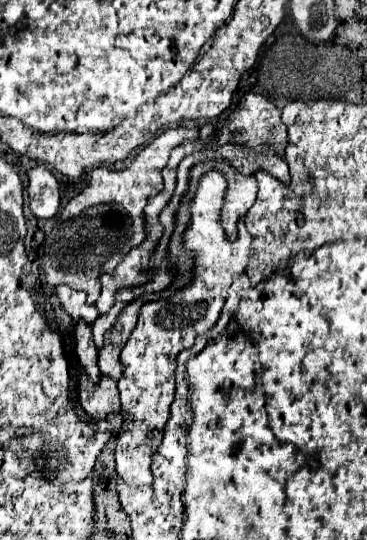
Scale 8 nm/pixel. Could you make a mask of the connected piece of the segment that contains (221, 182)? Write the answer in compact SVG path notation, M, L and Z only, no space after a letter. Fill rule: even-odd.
M212 169L204 173L198 181L198 189L190 201L190 225L182 235L182 247L194 255L194 267L192 267L192 281L182 287L182 291L176 291L172 295L172 301L162 303L162 301L148 301L140 307L138 313L138 323L132 329L122 353L120 353L120 363L122 363L122 377L118 379L118 389L120 389L120 417L122 417L122 427L124 431L116 439L116 471L118 475L130 483L130 485L150 485L152 483L152 473L150 473L150 455L158 449L162 443L162 433L164 425L170 419L170 405L174 401L174 371L176 371L176 355L182 349L190 349L194 345L196 335L208 331L216 321L222 311L222 305L228 295L228 287L232 285L232 277L242 273L248 265L248 255L250 255L250 233L244 227L244 219L238 219L238 235L236 239L230 239L222 227L220 221L220 211L224 205L224 195L226 195L228 183L226 177Z

